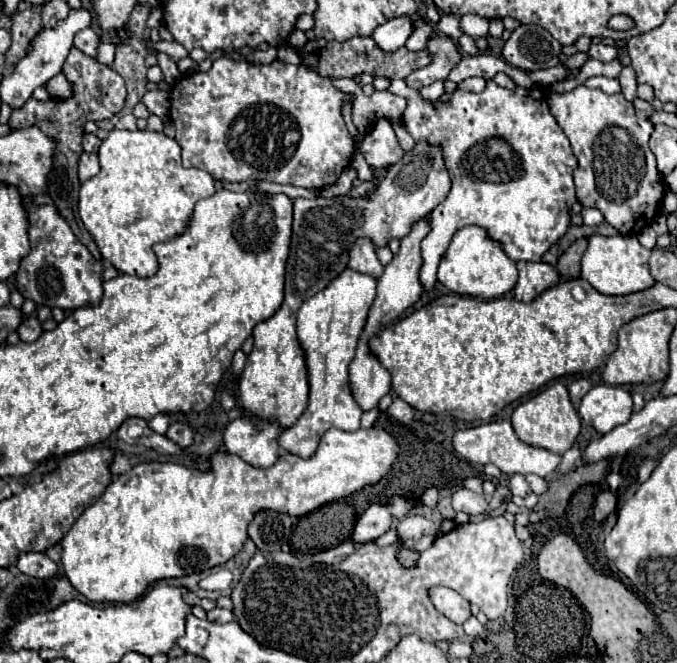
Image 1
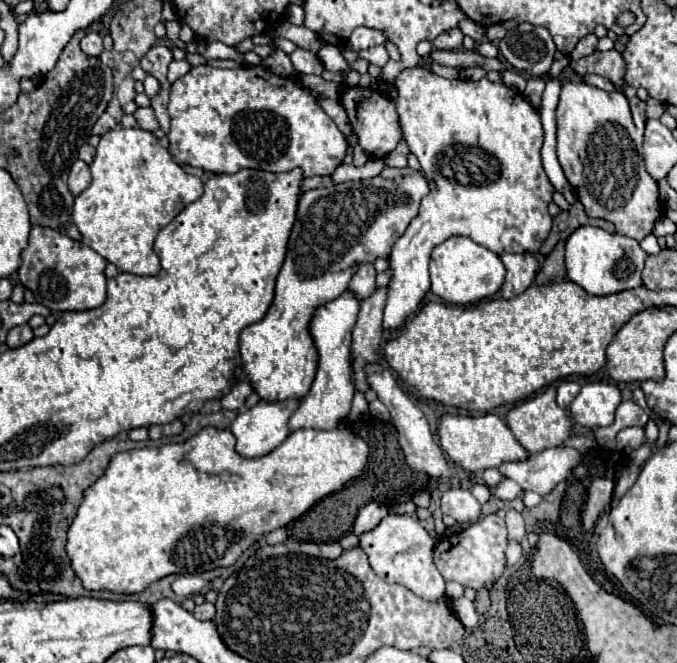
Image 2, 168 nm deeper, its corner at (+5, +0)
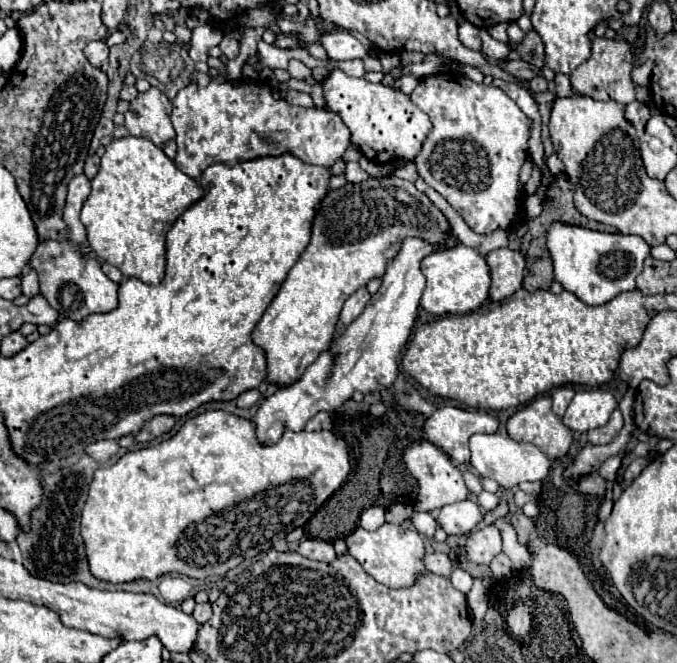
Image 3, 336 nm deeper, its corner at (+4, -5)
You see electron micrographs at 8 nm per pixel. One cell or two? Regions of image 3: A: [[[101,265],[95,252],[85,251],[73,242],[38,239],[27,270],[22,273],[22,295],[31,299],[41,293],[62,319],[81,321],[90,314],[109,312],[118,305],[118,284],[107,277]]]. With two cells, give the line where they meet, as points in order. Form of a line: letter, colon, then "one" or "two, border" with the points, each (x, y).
A: two, border (27, 269), (31, 268), (37, 275), (40, 292)

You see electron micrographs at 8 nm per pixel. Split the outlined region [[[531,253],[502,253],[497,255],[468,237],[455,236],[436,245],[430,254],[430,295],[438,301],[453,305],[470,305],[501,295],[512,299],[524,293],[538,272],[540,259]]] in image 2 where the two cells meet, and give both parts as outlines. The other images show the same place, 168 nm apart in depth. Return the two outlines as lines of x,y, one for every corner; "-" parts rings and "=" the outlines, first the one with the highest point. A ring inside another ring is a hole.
455,236
436,245
430,254
430,295
438,301
453,305
470,305
499,295
506,275
506,268
499,255
475,243
468,237
=
502,253
499,257
506,268
499,295
503,299
512,299
524,293
533,284
540,266
540,259
536,261
538,257
531,253

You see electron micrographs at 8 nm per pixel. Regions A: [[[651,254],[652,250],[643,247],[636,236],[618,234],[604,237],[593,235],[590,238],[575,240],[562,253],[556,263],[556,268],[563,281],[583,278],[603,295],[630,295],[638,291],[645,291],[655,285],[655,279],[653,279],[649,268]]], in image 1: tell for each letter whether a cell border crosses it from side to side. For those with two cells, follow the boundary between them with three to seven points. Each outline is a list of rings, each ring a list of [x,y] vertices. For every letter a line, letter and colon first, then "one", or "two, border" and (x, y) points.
A: two, border (588, 238), (585, 250), (580, 258), (580, 277)

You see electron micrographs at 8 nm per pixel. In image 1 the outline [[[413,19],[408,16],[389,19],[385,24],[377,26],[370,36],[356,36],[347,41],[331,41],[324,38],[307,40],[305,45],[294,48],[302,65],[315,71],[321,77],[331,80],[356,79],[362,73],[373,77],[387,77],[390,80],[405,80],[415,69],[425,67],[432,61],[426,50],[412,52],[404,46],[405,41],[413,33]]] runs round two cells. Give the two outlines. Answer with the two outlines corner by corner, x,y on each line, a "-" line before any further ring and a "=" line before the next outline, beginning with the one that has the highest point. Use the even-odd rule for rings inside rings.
408,16
389,19
385,24
377,26
370,37
374,44
385,52
394,51
404,47
410,34
413,33
413,19
=
356,36
347,41
331,41
324,38
307,40
305,45
294,48
301,59
302,65
315,71
321,77
331,80
356,79
362,73
368,73
373,77
387,77
390,80
405,80
415,69
425,67
432,61
430,53
426,50
412,52
405,47
385,52
374,44
370,36

